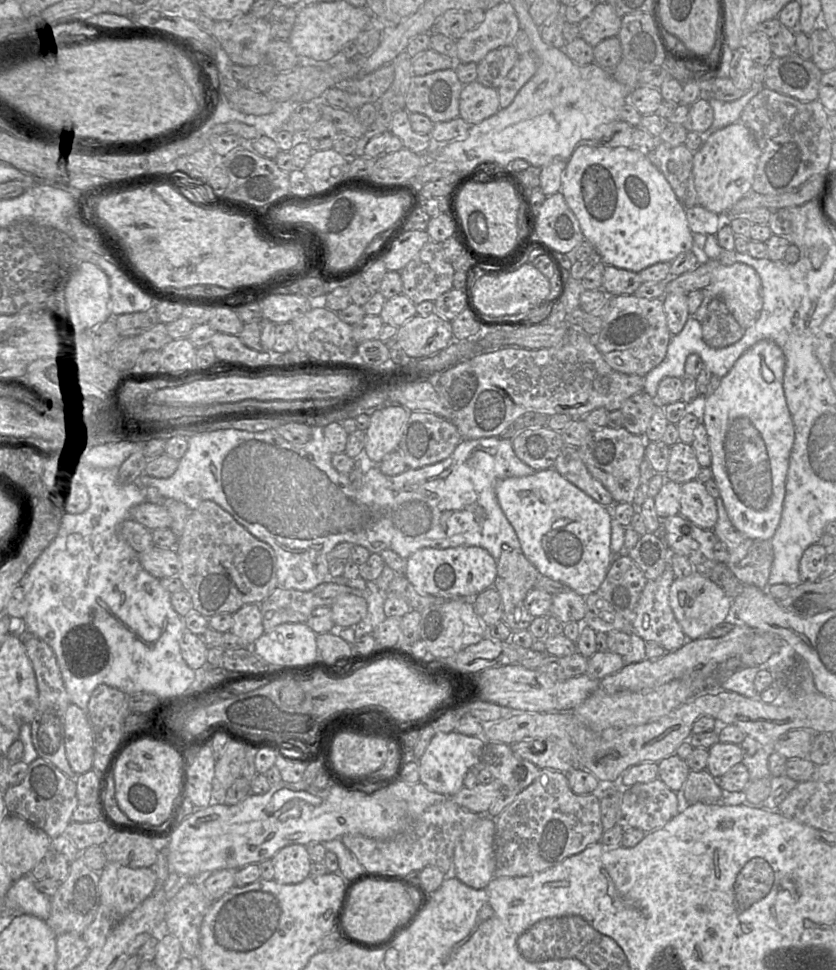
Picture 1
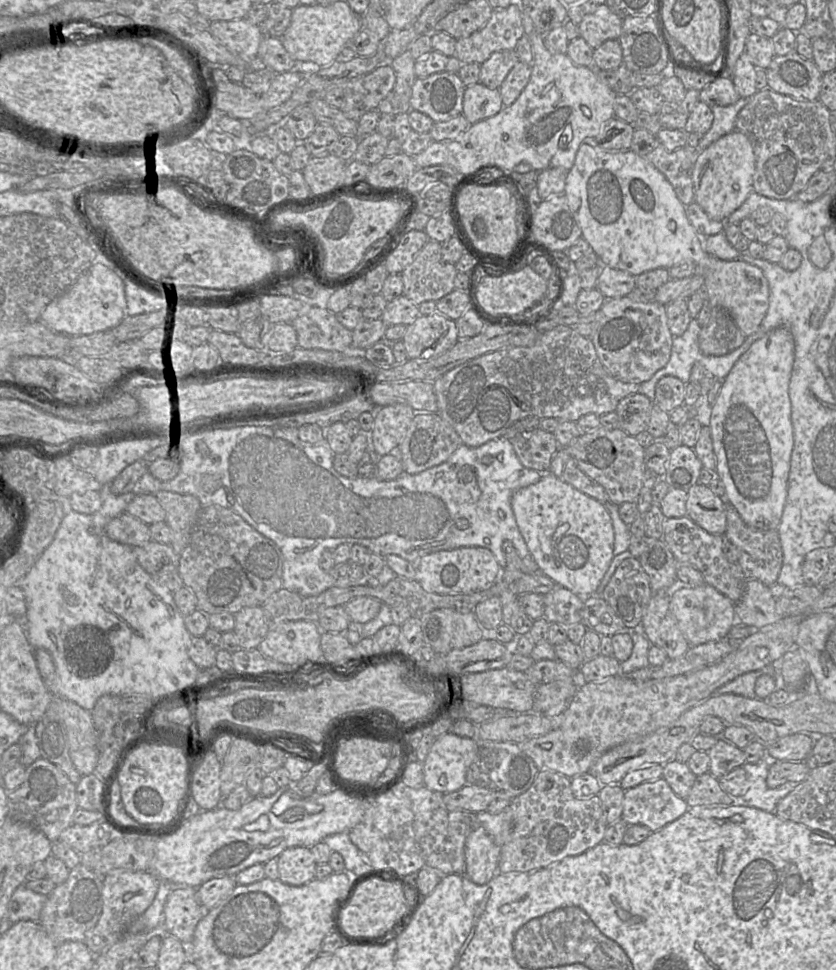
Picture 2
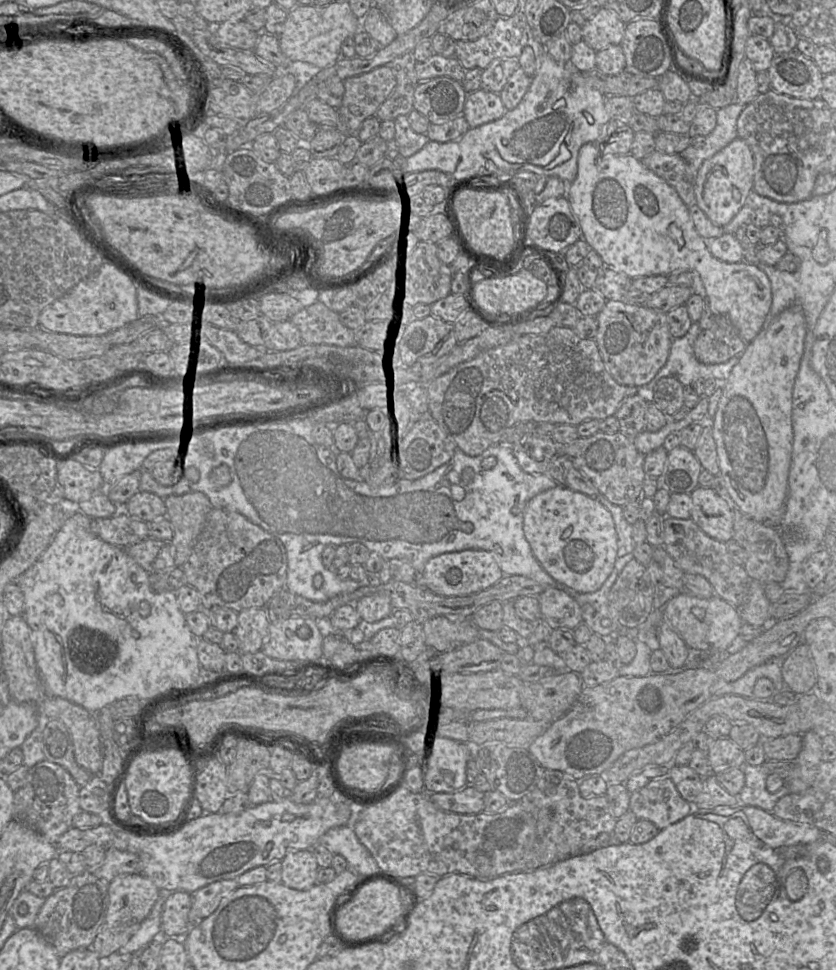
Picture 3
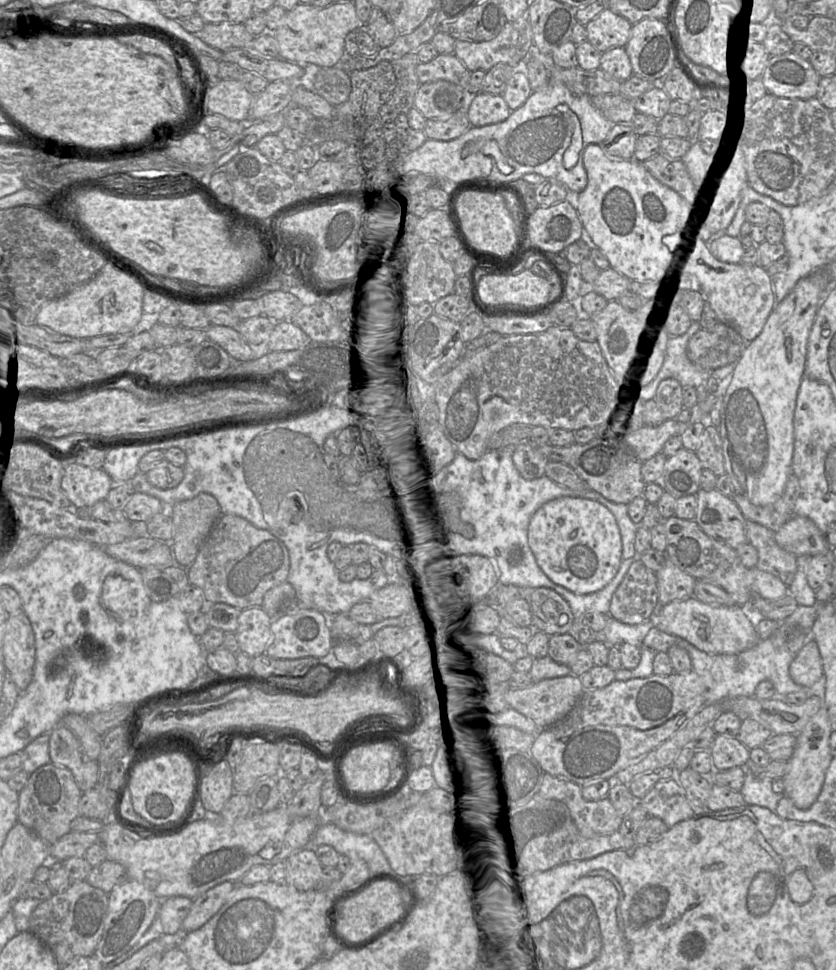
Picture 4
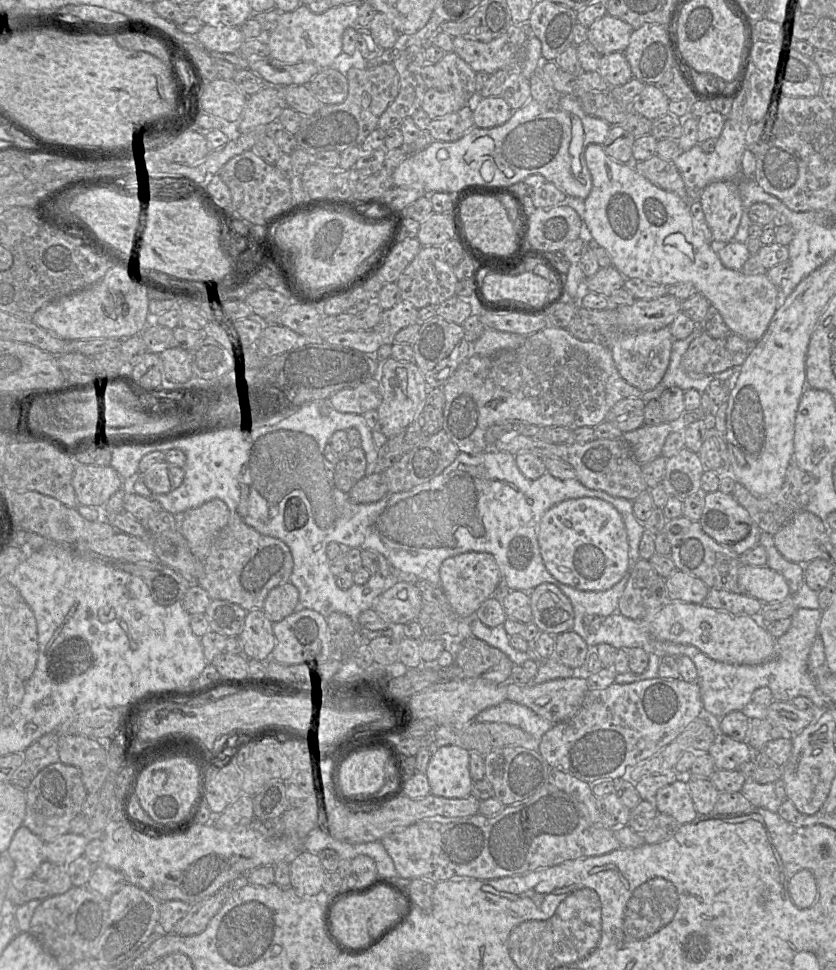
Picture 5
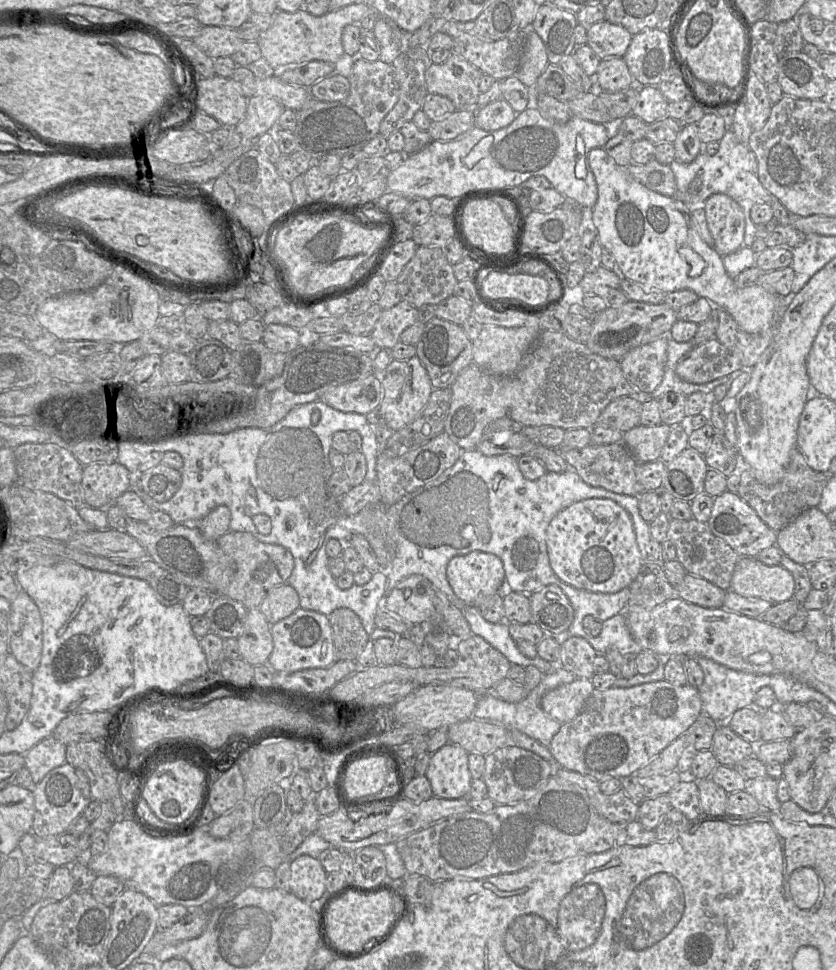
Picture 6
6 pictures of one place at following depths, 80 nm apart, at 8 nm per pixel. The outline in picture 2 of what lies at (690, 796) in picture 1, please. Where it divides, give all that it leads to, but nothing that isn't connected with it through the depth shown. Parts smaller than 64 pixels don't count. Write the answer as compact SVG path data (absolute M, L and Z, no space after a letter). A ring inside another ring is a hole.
M708 772L696 777L690 794L685 800L689 807L728 806L733 804L734 798L721 788L719 779Z

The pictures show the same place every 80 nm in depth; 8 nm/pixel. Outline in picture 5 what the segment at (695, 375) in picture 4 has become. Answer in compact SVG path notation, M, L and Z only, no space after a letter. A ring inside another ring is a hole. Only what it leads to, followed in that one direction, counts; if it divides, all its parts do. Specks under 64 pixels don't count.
M696 325L694 331L687 338L683 340L674 339L672 343L669 365L662 380L654 389L643 392L641 395L641 399L645 403L650 400L658 400L663 391L670 387L678 387L683 391L694 389L702 393L709 387L709 384L714 379L726 381L736 371L740 372L740 367L734 367L721 373L708 375L702 378L692 378L683 370L681 366L682 356L687 351L690 343L702 332L704 332L702 330L702 326Z

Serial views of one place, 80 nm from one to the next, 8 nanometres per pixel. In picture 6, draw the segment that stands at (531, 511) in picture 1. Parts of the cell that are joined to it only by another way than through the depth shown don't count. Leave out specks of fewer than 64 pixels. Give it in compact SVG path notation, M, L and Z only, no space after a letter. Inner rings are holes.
M608 498L585 499L560 511L546 529L546 545L557 577L590 592L615 593L629 587L644 563L630 514Z

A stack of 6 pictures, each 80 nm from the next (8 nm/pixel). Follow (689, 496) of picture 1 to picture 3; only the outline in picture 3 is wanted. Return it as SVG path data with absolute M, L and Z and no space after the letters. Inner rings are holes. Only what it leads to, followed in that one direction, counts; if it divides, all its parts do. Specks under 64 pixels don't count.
M698 486L691 492L691 517L713 539L727 542L733 537L734 514L728 503L712 488Z

